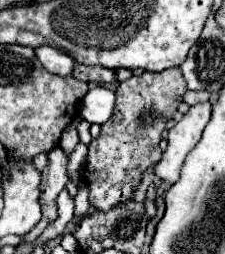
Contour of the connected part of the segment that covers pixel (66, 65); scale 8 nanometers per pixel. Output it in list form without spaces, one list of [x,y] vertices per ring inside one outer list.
[[[39,47],[35,49],[39,61],[43,63],[43,67],[55,75],[61,75],[61,77],[69,77],[73,75],[73,69],[75,69],[75,59],[69,57],[67,53],[55,49],[55,47]]]

